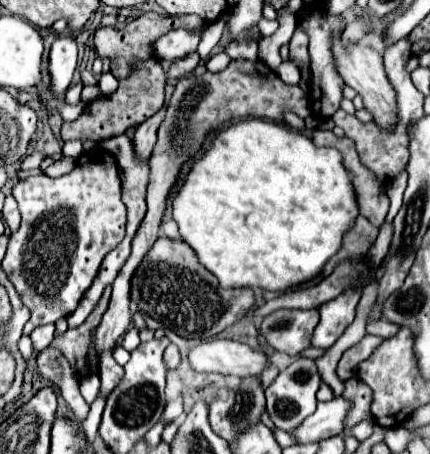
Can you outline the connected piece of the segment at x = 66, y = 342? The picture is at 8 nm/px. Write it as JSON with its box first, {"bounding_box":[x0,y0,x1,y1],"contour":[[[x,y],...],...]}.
{"bounding_box":[50,286,110,380],"contour":[[[110,286],[104,288],[104,294],[102,294],[100,302],[96,304],[96,308],[86,318],[84,324],[80,324],[78,328],[68,328],[64,334],[54,336],[54,340],[50,344],[52,348],[58,348],[68,358],[68,362],[70,362],[70,366],[74,370],[74,376],[78,380],[82,380],[82,378],[86,378],[90,374],[88,348],[90,348],[94,332],[96,332],[106,308],[108,308],[108,300],[110,300]]]}

